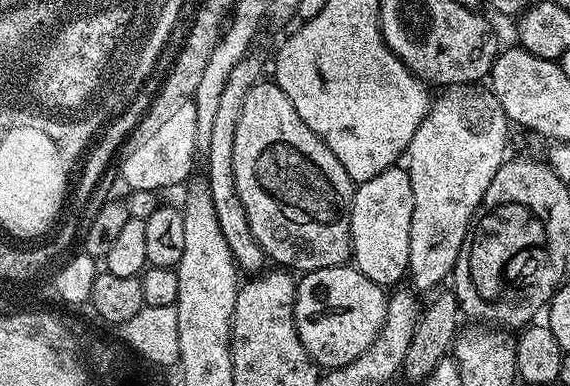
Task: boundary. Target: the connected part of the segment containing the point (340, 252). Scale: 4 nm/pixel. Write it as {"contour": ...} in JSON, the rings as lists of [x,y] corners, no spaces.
{"contour":[[[262,80],[251,87],[247,93],[243,104],[243,113],[239,120],[239,127],[235,127],[233,171],[235,173],[235,191],[239,195],[239,203],[243,203],[243,211],[247,213],[247,223],[251,223],[251,233],[255,235],[259,247],[274,266],[284,267],[289,271],[301,269],[300,272],[306,274],[323,267],[344,265],[350,260],[353,244],[349,234],[349,216],[351,215],[355,183],[349,178],[347,171],[343,171],[343,163],[339,163],[339,159],[335,159],[335,154],[331,152],[331,147],[327,147],[327,143],[323,143],[323,139],[319,139],[319,135],[315,135],[315,131],[311,131],[311,127],[307,127],[307,123],[303,123],[303,119],[299,119],[299,111],[295,111],[291,99],[287,99],[284,91],[272,80]]]}

